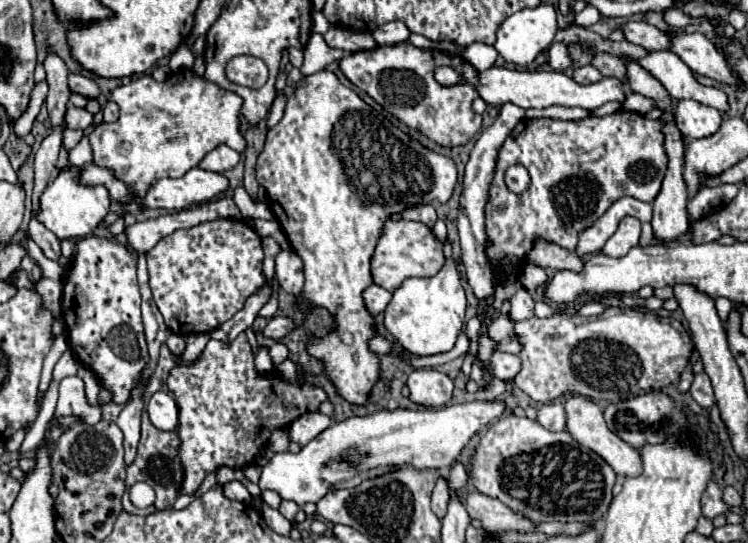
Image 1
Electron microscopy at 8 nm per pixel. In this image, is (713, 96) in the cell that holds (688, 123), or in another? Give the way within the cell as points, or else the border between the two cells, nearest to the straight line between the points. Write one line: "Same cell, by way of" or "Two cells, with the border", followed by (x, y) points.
Two cells, with the border (678, 100), (694, 99), (703, 105), (718, 109), (719, 113), (722, 113), (722, 116), (725, 117)

